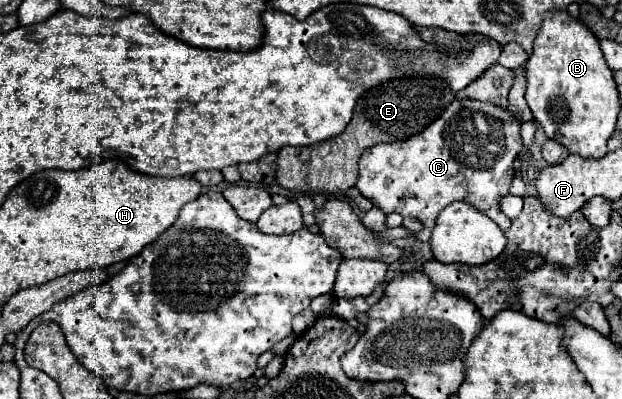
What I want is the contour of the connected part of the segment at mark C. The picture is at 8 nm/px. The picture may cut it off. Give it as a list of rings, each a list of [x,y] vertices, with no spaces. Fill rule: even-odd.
[[[452,100],[448,108],[442,112],[440,118],[436,118],[428,128],[418,132],[416,136],[408,140],[398,142],[380,142],[360,156],[360,176],[356,182],[356,188],[364,198],[372,202],[372,206],[380,208],[382,212],[398,212],[402,218],[416,218],[422,222],[422,230],[414,234],[416,240],[428,242],[430,232],[436,224],[436,216],[442,208],[452,204],[454,200],[472,204],[476,210],[486,214],[490,220],[494,220],[502,230],[510,228],[508,216],[500,212],[500,200],[504,194],[508,194],[510,182],[514,178],[514,160],[524,148],[522,136],[520,136],[520,122],[506,110],[490,102],[478,102],[478,100]]]

